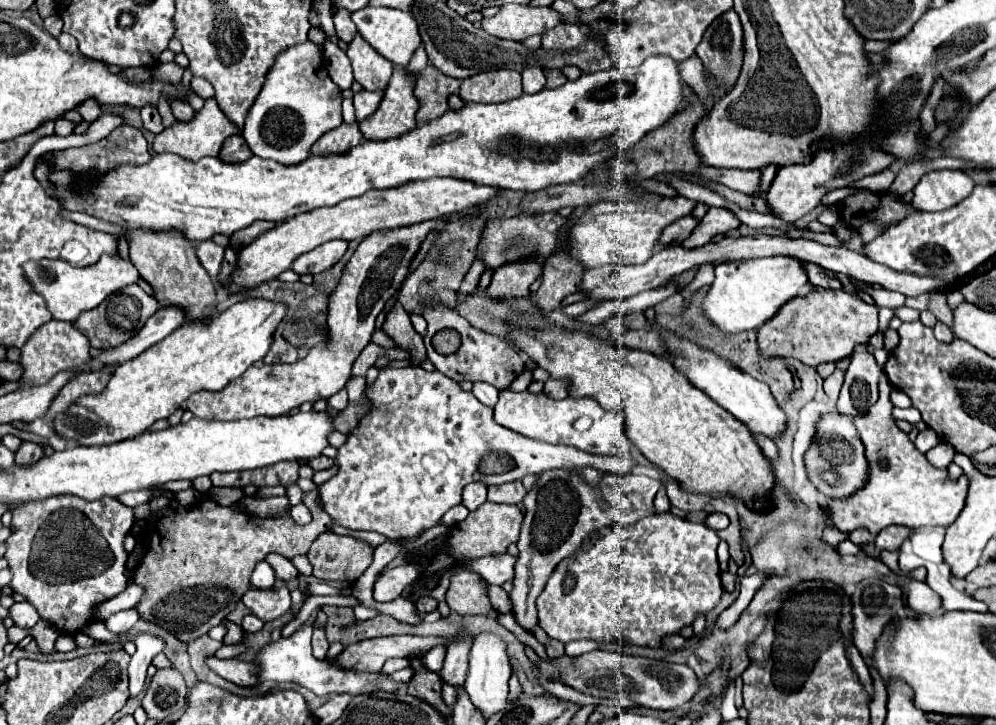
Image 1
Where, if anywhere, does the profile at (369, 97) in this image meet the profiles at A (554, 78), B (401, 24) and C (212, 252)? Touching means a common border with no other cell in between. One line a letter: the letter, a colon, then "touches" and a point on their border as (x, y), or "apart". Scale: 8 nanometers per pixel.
A: apart
B: apart
C: apart

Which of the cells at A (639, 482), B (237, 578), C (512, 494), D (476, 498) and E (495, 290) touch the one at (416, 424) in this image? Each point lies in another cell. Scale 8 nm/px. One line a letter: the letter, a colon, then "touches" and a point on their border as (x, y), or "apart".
A: touches (556, 468)
B: touches (328, 515)
C: touches (504, 482)
D: touches (468, 484)
E: apart

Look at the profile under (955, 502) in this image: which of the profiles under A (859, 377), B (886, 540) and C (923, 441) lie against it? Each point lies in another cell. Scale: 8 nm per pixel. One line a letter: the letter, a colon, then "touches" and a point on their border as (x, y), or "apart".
A: touches (876, 400)
B: touches (894, 525)
C: touches (918, 449)

